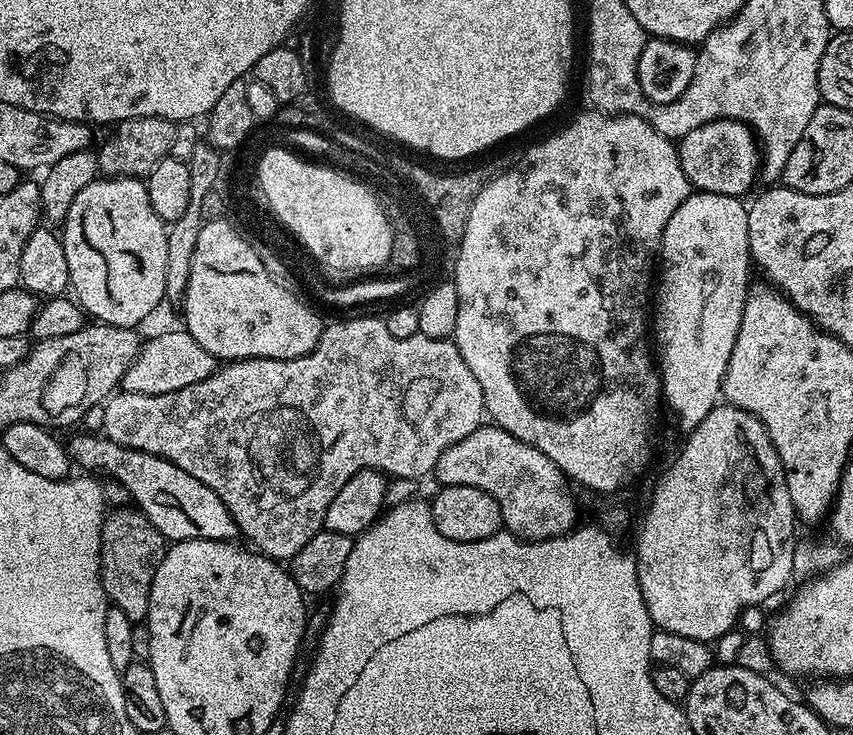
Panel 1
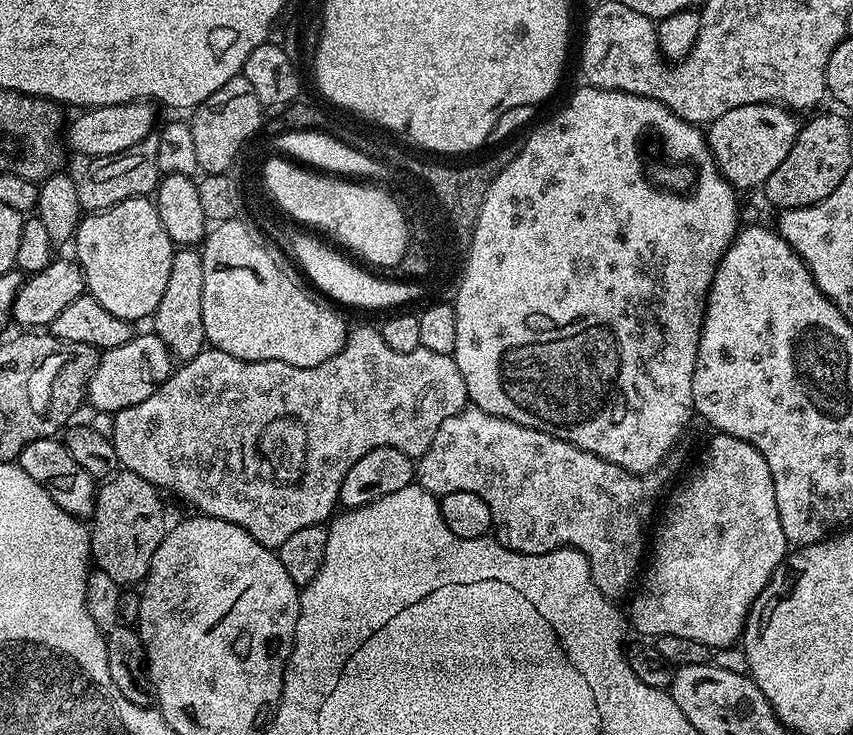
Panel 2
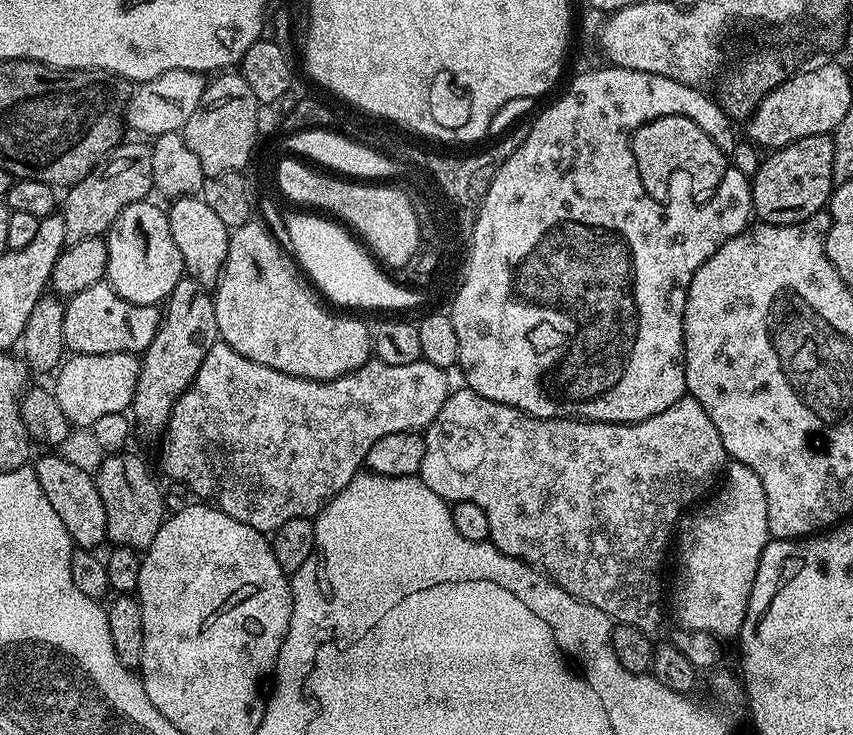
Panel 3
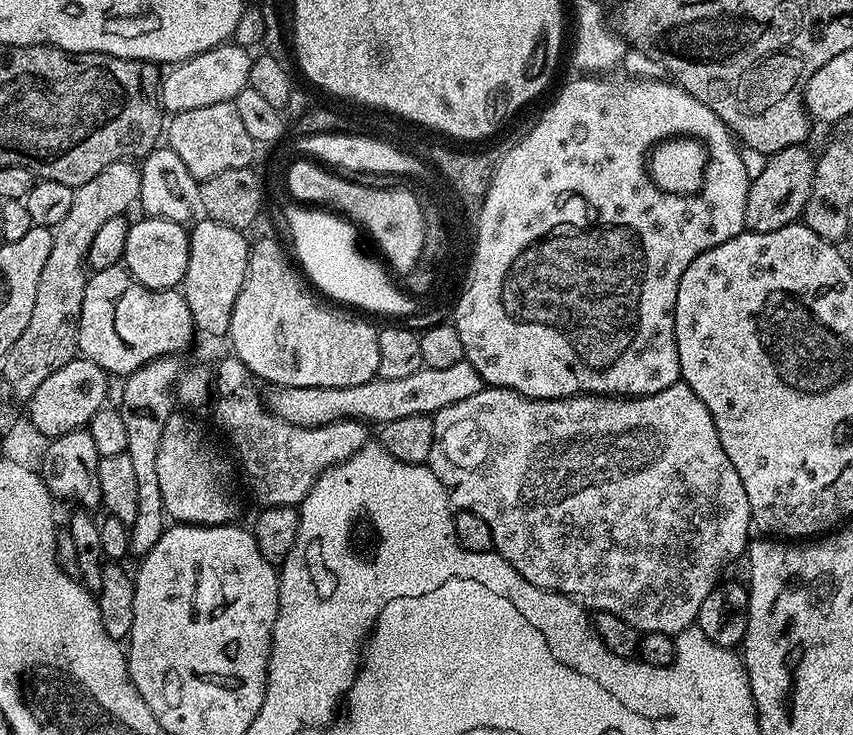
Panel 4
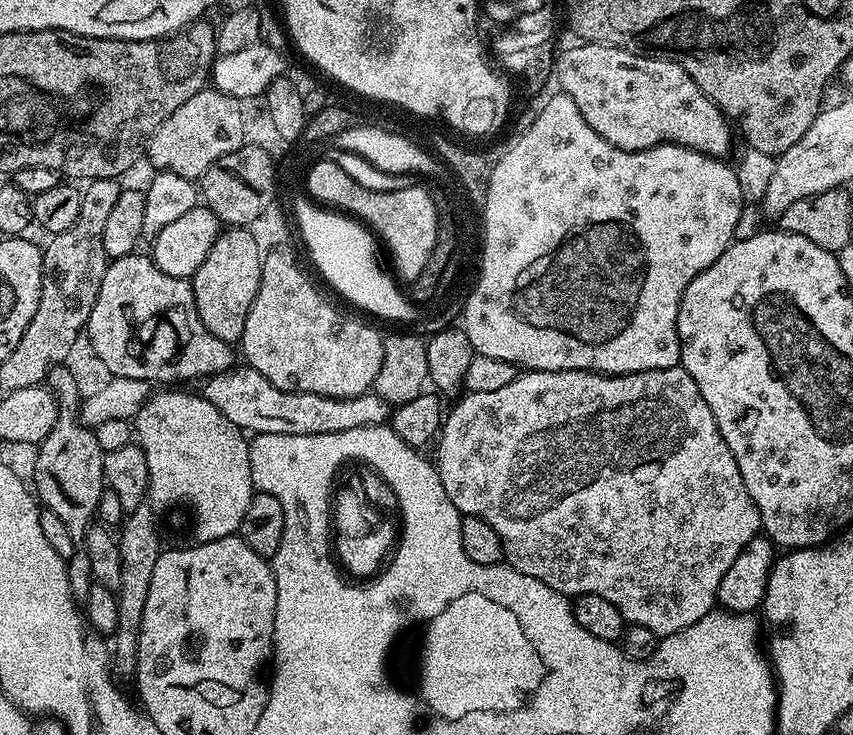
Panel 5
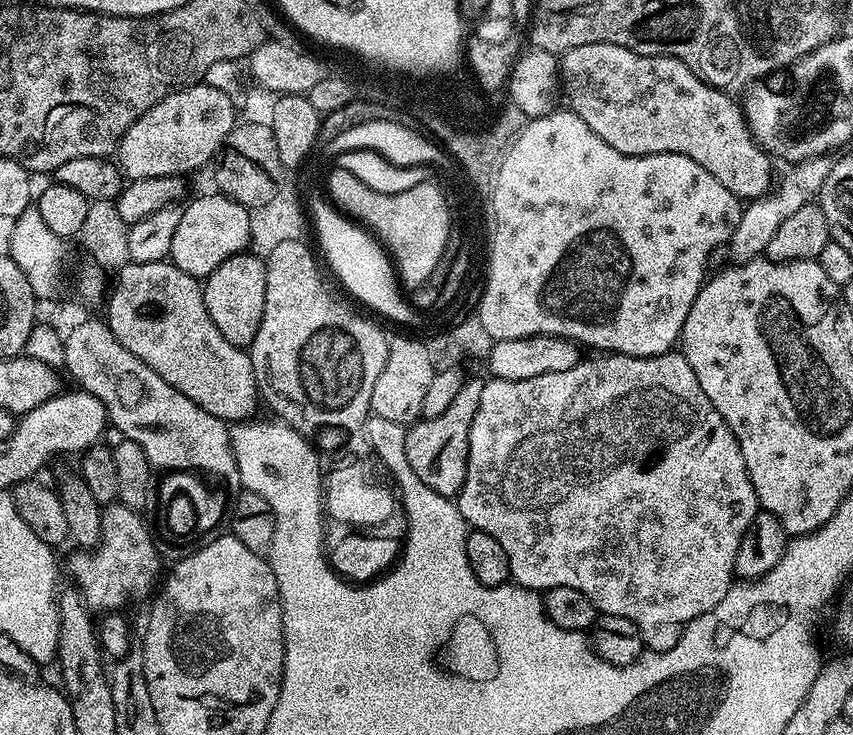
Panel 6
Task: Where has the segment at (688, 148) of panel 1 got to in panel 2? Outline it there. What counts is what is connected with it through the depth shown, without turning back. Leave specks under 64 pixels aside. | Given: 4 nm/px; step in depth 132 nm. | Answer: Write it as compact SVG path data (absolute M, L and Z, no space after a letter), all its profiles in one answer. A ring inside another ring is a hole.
M751 104L726 110L706 128L708 149L716 160L716 167L737 189L759 189L770 174L781 166L783 159L790 154L800 132L801 121L796 121L789 109L778 104Z

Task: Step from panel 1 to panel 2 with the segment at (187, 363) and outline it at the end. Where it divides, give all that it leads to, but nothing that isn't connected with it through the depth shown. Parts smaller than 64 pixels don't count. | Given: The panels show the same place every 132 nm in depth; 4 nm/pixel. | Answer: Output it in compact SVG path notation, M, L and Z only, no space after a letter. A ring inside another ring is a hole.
M148 330L145 336L133 335L130 342L117 348L103 349L99 353L96 369L88 383L87 403L92 403L92 408L97 412L113 414L123 408L138 406L138 402L146 402L146 398L150 398L159 385L165 384L173 371L174 357L155 331ZM115 391L120 392L120 397L116 397Z

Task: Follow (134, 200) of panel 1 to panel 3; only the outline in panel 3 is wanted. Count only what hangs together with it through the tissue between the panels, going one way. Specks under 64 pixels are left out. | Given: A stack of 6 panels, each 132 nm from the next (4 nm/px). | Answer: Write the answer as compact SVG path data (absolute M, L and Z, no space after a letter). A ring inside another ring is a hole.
M145 198L126 206L106 233L107 283L112 285L122 300L131 304L159 305L167 301L172 288L186 276L182 254L178 254L174 234L170 234L167 211L150 201Z

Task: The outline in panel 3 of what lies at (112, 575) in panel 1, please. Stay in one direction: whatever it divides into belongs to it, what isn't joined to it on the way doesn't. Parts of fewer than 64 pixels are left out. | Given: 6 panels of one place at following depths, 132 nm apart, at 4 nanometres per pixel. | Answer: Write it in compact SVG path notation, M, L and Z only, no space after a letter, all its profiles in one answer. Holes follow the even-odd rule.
M123 450L107 455L94 473L98 494L102 494L102 506L106 506L106 530L108 540L113 545L143 550L154 542L154 534L164 524L164 496L156 485L150 469L140 456L131 450Z

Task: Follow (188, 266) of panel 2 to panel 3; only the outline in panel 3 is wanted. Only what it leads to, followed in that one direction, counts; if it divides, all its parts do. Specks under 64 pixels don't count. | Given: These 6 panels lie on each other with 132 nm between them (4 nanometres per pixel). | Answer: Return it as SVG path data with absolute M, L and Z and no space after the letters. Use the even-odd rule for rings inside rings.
M191 278L180 280L178 286L172 288L172 293L166 301L166 307L162 312L158 334L154 334L154 342L150 342L148 349L139 357L138 386L134 386L134 398L130 409L130 416L135 427L137 429L140 427L148 436L154 435L155 432L156 435L163 433L178 398L192 385L198 366L202 366L202 358L206 358L210 346L214 346L218 342L220 334L215 299L197 280Z

